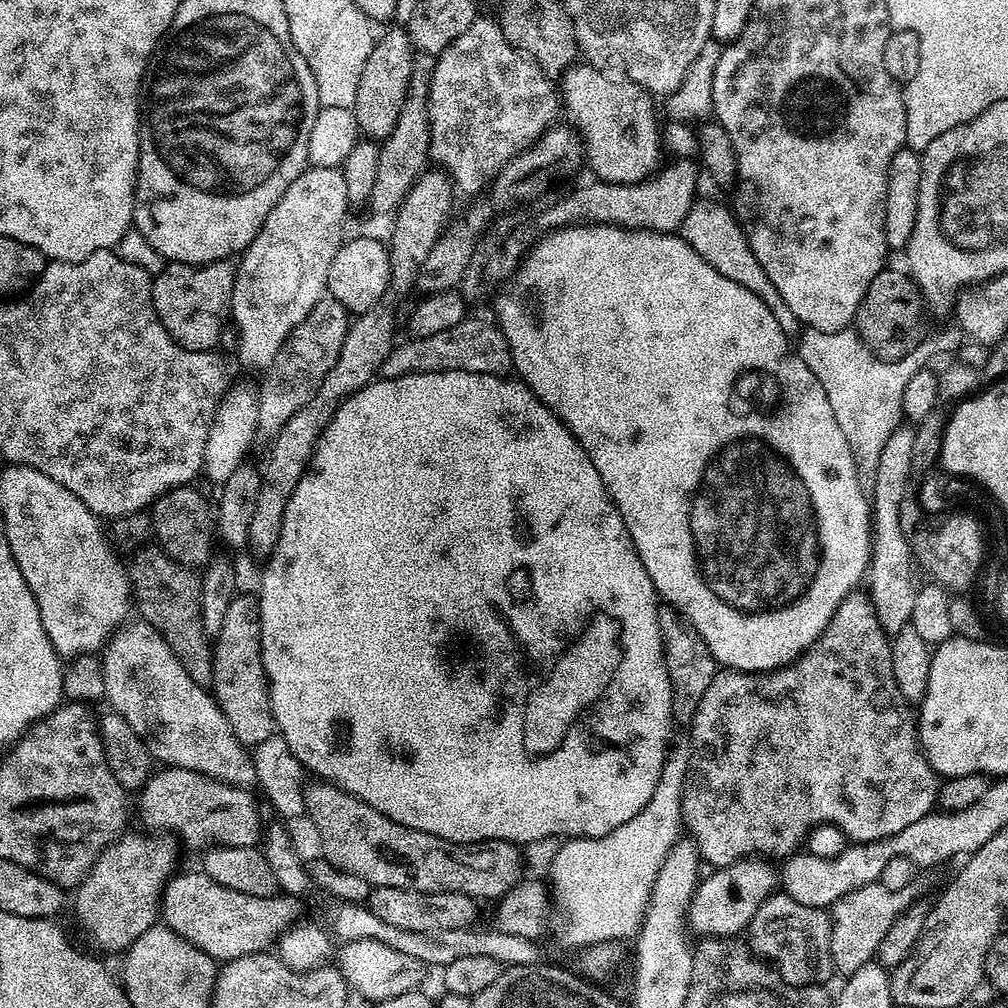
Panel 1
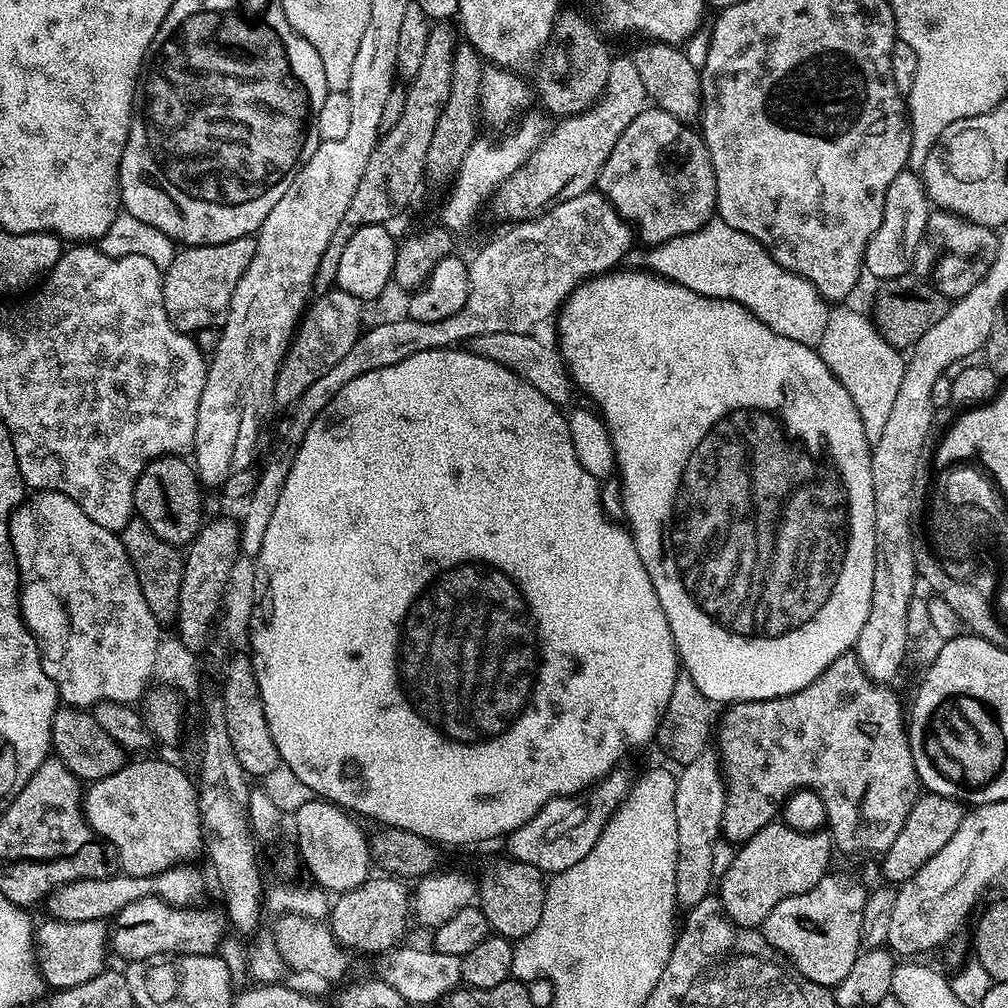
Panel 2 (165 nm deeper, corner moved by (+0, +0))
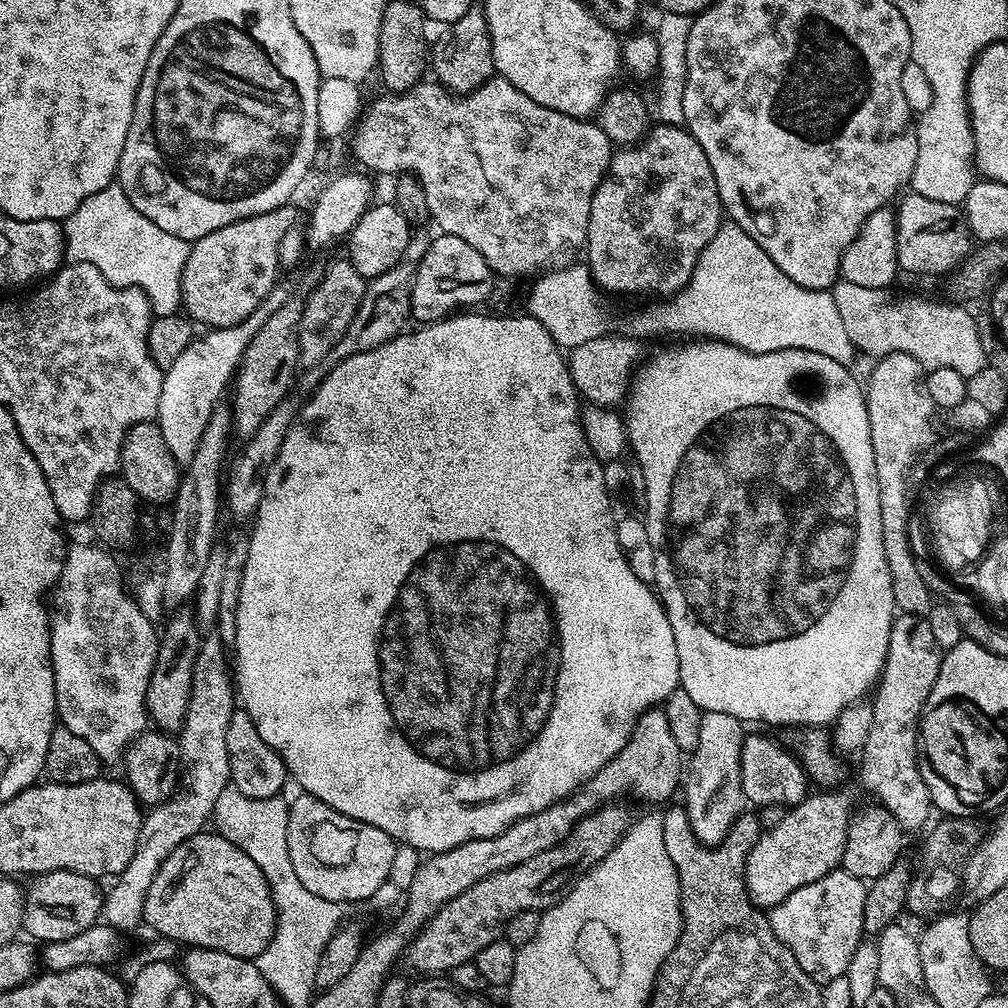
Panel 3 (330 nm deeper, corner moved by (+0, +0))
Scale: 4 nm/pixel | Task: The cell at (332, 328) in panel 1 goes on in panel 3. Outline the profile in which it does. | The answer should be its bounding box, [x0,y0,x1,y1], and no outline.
[300,258,366,366]

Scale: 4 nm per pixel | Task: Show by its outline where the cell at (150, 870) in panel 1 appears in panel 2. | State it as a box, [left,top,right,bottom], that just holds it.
[34,918,110,989]

